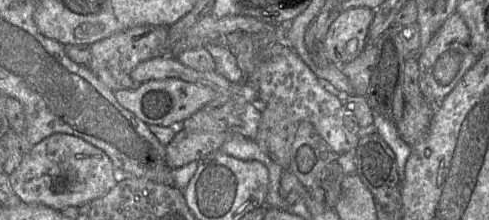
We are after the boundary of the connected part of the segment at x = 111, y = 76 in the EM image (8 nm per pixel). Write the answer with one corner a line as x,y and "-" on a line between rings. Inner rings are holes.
140,25
93,43
89,46
91,62
88,68
112,92
137,88
141,84
132,80
131,71
144,61
169,54
166,48
169,27

